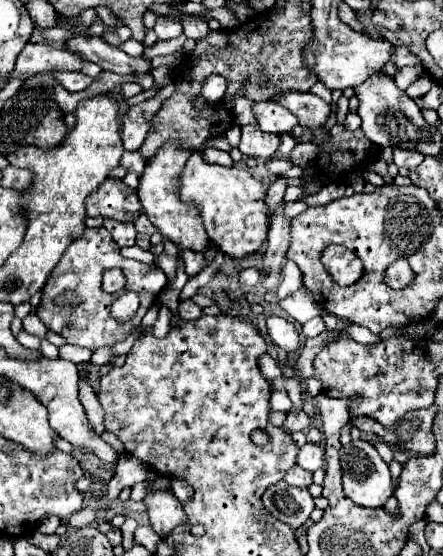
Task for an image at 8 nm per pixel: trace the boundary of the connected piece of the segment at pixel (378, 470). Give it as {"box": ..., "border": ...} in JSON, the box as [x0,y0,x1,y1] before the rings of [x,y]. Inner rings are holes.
{"box":[340,440,394,508],"border":[[[352,440],[350,444],[342,446],[340,462],[344,472],[344,492],[352,498],[358,506],[366,508],[384,508],[390,496],[394,496],[394,484],[388,470],[388,464],[378,456],[376,448],[366,440]]]}

